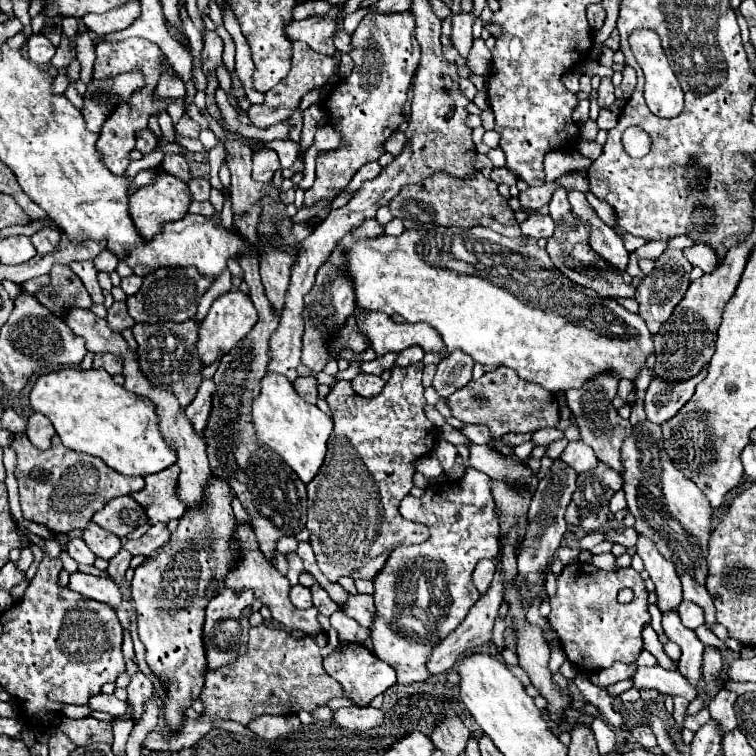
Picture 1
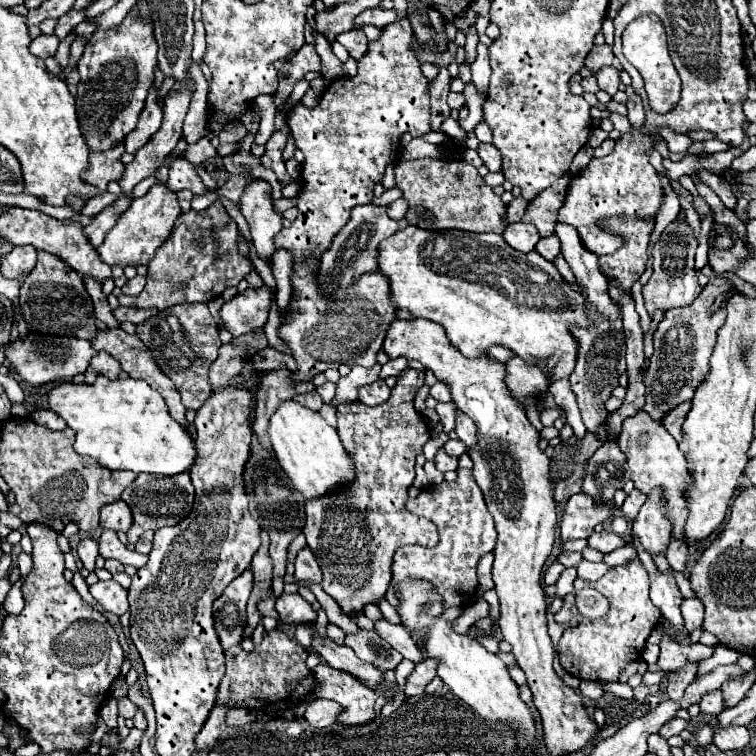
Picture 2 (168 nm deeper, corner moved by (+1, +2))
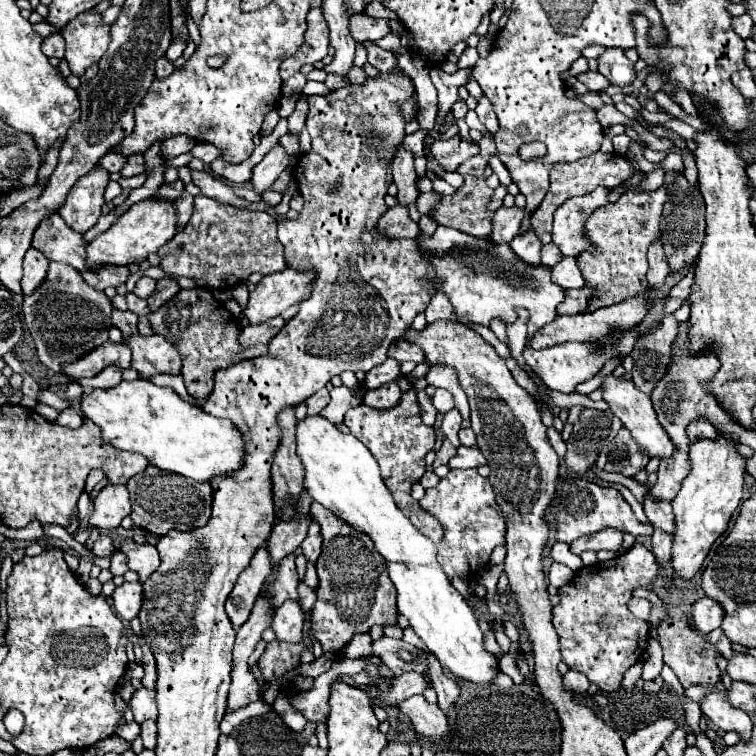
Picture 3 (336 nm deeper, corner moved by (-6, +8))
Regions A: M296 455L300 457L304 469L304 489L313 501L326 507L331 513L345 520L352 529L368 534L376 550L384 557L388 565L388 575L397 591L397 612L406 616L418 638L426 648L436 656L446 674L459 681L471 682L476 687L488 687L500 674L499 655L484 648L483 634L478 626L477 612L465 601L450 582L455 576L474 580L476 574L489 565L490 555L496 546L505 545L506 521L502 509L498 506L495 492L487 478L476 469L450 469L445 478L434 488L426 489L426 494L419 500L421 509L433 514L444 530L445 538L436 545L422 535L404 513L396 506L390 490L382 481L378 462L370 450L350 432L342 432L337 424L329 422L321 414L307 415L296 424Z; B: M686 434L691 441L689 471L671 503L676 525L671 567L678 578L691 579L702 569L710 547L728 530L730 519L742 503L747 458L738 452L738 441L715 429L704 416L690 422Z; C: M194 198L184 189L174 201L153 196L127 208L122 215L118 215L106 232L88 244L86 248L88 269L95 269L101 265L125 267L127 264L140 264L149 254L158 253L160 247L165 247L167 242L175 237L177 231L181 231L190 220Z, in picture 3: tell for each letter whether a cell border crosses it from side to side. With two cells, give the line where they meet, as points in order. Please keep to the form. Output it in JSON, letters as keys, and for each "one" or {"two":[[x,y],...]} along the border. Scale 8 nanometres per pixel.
{"A":{"two":[[437,545],[436,561],[450,580]]},"B":{"two":[[717,430],[716,435],[712,438],[698,437],[691,442]]},"C":{"two":[[174,201],[175,210],[178,215],[176,222],[177,230]]}}

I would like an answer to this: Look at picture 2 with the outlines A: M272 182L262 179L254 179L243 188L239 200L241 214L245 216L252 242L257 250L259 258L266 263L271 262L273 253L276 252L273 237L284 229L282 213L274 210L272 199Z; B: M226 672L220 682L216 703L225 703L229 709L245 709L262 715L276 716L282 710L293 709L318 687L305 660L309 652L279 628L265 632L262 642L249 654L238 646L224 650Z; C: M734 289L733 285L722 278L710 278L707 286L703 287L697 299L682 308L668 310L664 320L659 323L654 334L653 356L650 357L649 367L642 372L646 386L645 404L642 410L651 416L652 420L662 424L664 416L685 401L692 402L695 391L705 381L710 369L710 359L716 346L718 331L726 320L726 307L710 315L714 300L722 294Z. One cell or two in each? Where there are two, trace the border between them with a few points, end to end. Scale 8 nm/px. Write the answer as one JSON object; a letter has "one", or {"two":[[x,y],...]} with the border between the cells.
{"A":"one","B":"one","C":"one"}

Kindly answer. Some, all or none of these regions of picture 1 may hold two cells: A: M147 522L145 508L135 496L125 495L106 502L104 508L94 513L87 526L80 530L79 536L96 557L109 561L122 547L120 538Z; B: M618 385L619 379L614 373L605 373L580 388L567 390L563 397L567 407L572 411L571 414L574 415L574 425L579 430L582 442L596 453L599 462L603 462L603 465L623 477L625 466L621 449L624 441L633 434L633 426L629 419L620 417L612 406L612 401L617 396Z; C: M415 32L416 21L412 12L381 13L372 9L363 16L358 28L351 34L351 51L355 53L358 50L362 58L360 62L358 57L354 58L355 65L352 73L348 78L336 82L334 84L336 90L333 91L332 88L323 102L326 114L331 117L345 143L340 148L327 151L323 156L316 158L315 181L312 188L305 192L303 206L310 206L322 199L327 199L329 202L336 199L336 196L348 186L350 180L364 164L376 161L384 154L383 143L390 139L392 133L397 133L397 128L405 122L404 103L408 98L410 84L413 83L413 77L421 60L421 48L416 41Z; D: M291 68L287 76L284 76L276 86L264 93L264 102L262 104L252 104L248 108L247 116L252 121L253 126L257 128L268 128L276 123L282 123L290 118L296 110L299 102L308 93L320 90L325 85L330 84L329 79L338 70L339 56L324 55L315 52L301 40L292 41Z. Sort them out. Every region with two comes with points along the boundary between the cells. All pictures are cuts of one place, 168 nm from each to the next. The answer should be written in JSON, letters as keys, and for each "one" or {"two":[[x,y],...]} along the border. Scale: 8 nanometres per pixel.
{"A":{"two":[[91,521],[106,529],[120,537]]},"B":"one","C":"one","D":"one"}

